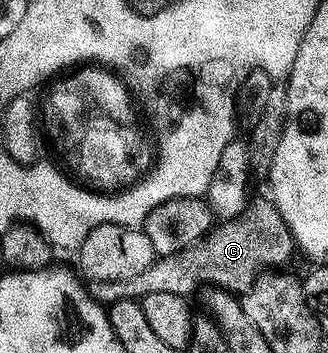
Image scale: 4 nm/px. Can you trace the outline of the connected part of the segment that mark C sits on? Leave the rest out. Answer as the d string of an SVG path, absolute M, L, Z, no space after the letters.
M268 197L253 198L238 217L217 222L198 241L194 241L194 245L186 245L186 249L178 249L178 253L153 259L149 267L138 273L138 277L130 277L127 281L91 281L87 289L92 300L101 305L111 305L123 299L139 301L150 293L178 293L188 297L195 287L198 289L203 285L243 293L265 269L284 265L292 251L294 255L292 234L275 203Z

